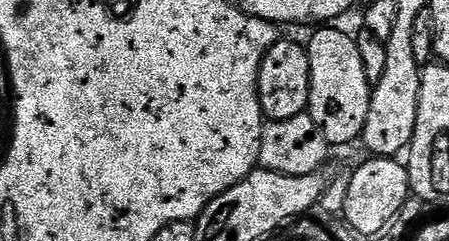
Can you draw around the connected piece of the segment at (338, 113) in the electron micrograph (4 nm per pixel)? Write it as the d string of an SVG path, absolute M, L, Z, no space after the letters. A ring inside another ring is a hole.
M337 27L318 28L316 30L318 33L307 41L311 63L311 87L307 111L311 119L315 119L319 131L323 131L330 146L337 147L337 145L349 145L360 138L367 123L371 86L367 79L367 71L363 71L363 58L359 55L356 40L333 28Z

